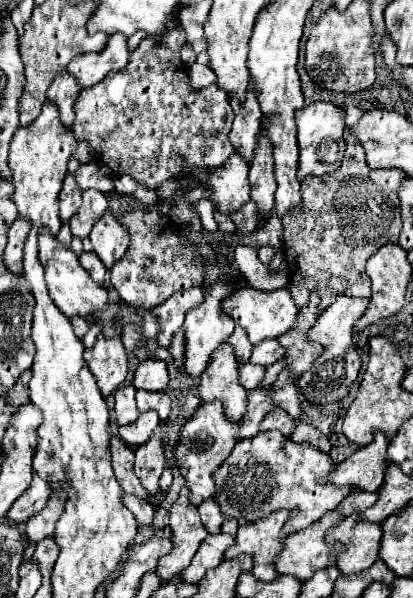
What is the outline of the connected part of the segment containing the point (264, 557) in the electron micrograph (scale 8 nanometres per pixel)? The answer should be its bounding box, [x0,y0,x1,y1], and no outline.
[224,510,294,582]

